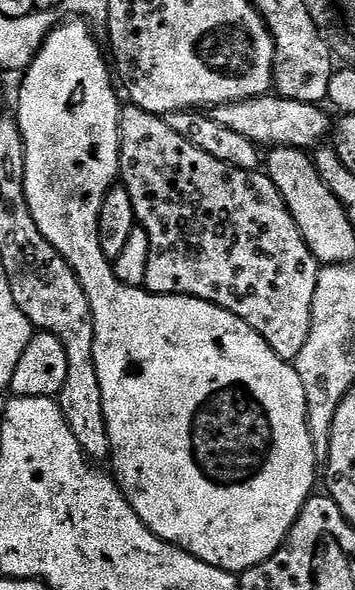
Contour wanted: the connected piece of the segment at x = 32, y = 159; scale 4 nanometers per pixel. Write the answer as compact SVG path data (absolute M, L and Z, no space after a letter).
M83 21L60 22L55 30L48 35L35 55L25 74L23 84L19 87L19 115L17 122L23 138L25 153L25 197L29 205L29 213L37 225L37 229L61 253L63 260L70 265L81 289L85 289L85 297L93 313L95 340L93 341L93 361L97 365L97 381L101 381L101 401L105 409L105 425L109 429L110 470L113 478L129 501L129 505L141 517L141 521L154 535L161 537L166 543L177 545L193 557L205 561L209 565L217 565L217 569L242 573L250 567L265 562L277 549L283 546L291 526L297 521L305 501L310 499L315 487L315 466L317 460L313 449L313 437L307 424L307 402L305 401L305 385L301 385L301 377L295 372L288 360L277 357L273 349L245 321L241 321L233 313L221 309L212 303L194 299L188 295L154 295L143 287L130 287L117 281L112 260L101 253L99 240L99 214L105 197L116 186L119 179L119 113L121 102L115 96L116 84L113 82L113 71L105 58L105 51L99 48L94 39L92 28Z

